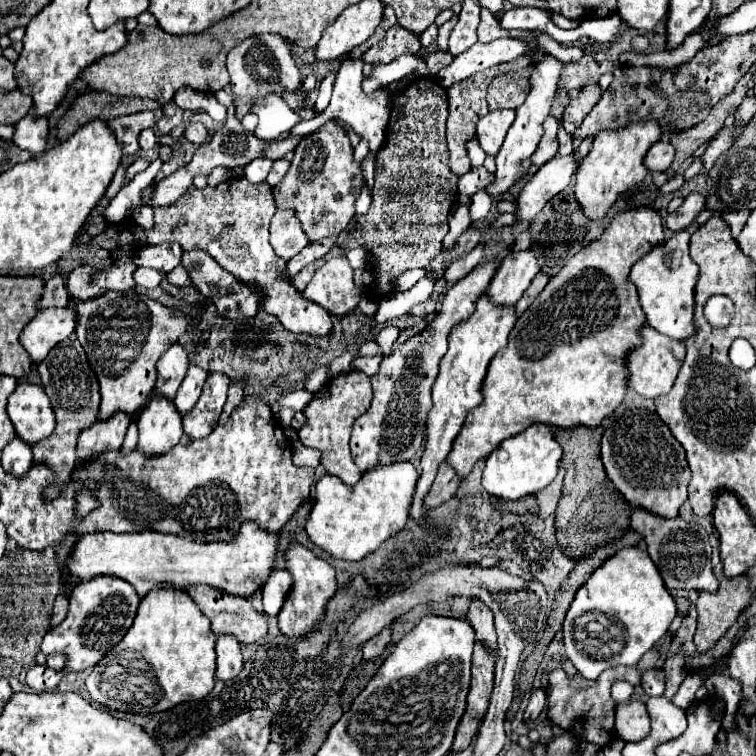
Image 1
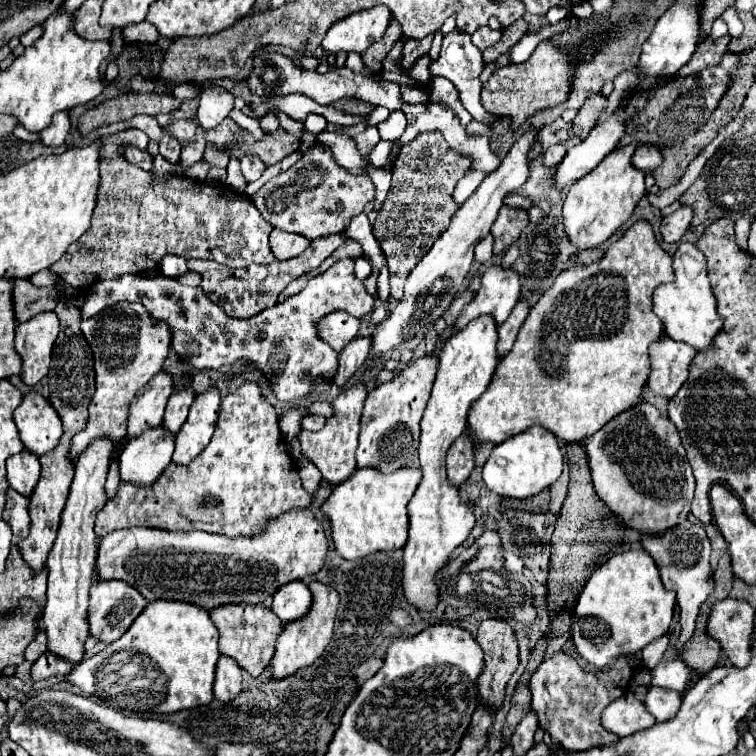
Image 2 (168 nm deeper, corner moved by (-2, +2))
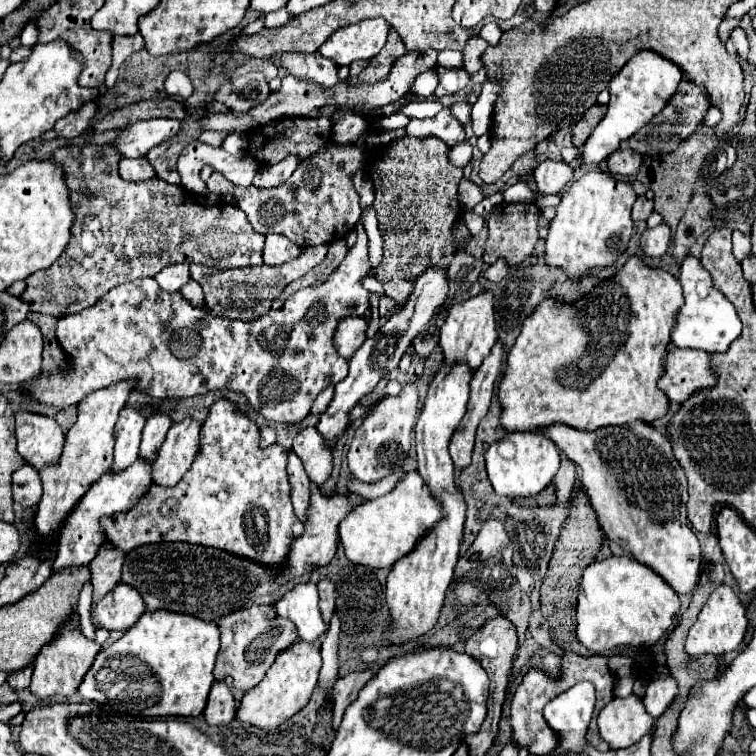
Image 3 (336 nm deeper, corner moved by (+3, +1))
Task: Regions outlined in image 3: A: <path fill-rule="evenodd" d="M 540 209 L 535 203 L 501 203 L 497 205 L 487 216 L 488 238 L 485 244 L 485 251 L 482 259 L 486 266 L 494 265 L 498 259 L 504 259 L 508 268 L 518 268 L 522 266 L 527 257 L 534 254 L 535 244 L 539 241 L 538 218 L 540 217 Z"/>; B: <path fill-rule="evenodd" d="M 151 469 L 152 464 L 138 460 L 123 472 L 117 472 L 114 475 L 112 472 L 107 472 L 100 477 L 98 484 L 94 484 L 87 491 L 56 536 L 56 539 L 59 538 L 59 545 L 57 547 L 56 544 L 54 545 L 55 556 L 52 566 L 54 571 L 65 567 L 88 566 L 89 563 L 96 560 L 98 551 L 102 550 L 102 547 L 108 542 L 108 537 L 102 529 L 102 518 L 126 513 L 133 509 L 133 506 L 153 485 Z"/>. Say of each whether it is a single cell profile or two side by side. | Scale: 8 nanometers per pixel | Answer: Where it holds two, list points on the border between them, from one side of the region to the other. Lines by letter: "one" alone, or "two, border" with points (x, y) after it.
A: one
B: one

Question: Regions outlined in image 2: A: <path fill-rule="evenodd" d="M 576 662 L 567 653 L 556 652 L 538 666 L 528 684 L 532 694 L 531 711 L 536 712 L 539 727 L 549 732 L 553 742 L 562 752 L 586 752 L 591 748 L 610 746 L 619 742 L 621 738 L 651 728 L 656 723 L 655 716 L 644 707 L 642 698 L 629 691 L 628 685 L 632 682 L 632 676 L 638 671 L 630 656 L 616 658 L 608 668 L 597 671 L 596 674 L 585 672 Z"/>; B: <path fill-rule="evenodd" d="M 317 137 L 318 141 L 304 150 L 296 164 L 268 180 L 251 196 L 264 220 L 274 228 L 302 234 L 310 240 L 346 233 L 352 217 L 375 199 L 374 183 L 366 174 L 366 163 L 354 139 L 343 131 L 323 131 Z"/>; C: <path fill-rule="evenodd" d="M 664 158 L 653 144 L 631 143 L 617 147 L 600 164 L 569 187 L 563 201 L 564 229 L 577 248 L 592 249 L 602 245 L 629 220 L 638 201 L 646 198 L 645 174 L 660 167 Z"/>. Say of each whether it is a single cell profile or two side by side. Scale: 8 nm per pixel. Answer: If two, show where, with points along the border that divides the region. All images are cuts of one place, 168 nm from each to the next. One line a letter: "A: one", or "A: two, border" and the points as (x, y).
A: two, border (628, 691), (614, 699), (602, 711), (600, 717), (601, 723), (620, 738)
B: two, border (318, 141), (325, 143), (331, 150), (331, 154), (351, 172), (363, 172), (365, 174)
C: two, border (638, 144), (631, 156), (631, 161), (645, 173)

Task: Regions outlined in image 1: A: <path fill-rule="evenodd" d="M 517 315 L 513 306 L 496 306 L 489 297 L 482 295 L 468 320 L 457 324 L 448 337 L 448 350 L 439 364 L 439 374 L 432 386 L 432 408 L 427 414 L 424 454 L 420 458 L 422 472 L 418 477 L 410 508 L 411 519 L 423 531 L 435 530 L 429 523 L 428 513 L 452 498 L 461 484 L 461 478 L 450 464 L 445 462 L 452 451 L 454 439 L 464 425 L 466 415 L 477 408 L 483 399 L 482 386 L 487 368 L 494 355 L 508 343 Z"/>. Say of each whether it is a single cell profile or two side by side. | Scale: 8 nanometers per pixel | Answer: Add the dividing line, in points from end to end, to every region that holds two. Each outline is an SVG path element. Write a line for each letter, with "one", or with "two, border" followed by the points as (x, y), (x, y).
A: two, border (444, 460), (438, 467), (424, 499), (424, 505), (429, 510)

